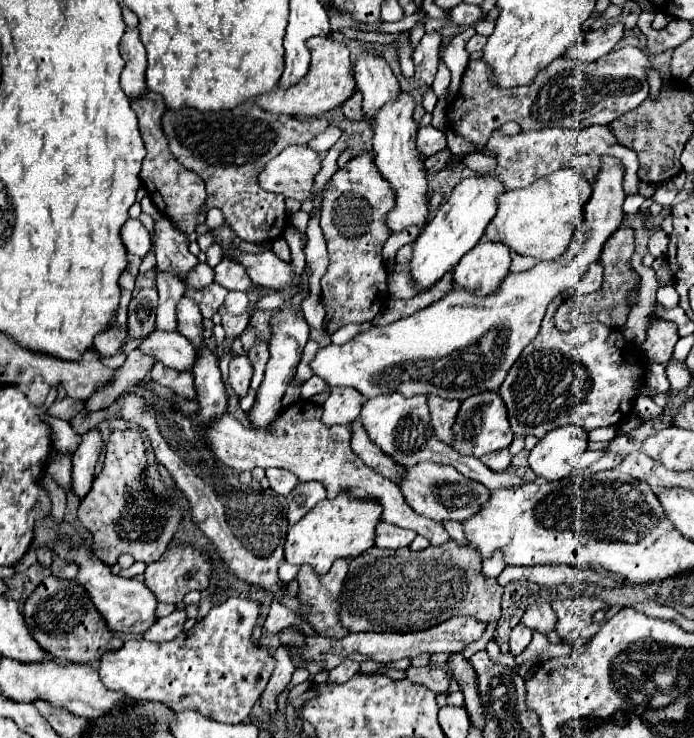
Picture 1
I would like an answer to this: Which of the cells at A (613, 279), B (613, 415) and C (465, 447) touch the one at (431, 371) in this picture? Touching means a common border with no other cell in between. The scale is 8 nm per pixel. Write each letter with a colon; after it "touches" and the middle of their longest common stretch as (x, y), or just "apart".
A: touches (608, 237)
B: touches (531, 341)
C: touches (479, 393)

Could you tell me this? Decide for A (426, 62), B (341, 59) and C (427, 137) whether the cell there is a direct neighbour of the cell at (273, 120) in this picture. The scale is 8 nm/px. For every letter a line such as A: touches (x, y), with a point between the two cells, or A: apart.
A: apart
B: touches (283, 113)
C: apart

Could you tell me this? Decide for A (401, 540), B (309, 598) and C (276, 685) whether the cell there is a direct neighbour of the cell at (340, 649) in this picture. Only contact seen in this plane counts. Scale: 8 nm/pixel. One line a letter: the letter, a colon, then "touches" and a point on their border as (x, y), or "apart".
A: apart
B: touches (334, 636)
C: touches (293, 658)

